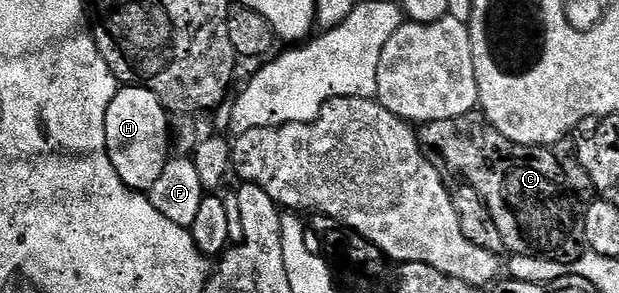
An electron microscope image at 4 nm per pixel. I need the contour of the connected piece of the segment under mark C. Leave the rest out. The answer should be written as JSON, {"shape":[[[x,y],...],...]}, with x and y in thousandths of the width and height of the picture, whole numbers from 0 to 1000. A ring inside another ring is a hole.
{"shape":[[[775,386],[683,423],[677,437],[675,471],[679,519],[701,567],[716,577],[725,601],[745,597],[742,608],[748,621],[772,645],[772,672],[785,700],[785,713],[792,713],[792,741],[798,741],[798,768],[805,768],[805,795],[811,795],[816,846],[822,860],[847,870],[853,884],[885,884],[890,898],[910,904],[929,904],[935,884],[945,881],[940,720],[931,669],[914,631],[914,604],[890,512],[847,502],[824,481],[816,461],[805,454],[805,440],[798,440],[798,427]]]}

